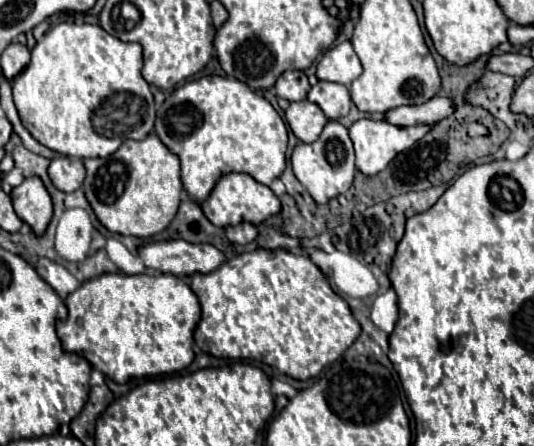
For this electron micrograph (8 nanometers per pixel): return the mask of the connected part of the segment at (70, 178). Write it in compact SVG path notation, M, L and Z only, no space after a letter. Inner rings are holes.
M56 158L50 160L48 176L60 192L74 192L82 186L86 170L78 158Z

